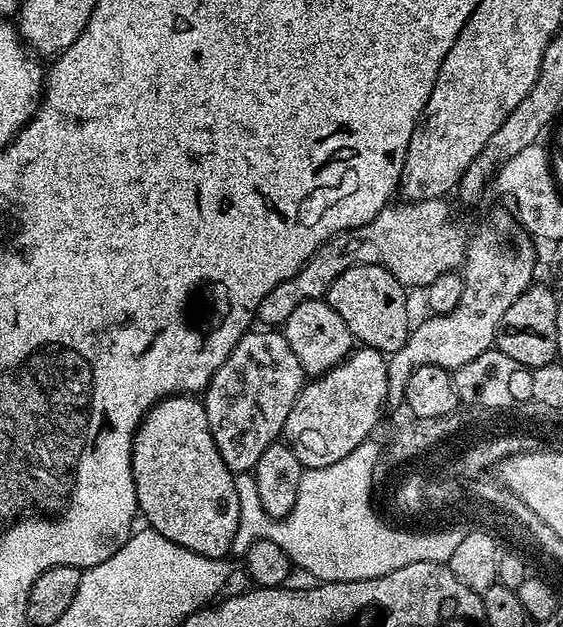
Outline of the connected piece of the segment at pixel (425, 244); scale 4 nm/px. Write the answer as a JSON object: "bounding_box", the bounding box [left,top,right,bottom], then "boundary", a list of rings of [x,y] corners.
{"bounding_box":[256,197,467,327],"boundary":[[[439,197],[422,201],[405,201],[400,203],[401,205],[390,203],[383,211],[379,211],[379,215],[375,215],[375,219],[371,219],[371,223],[367,223],[363,227],[348,229],[347,232],[340,233],[329,241],[324,241],[315,251],[315,255],[311,255],[311,259],[307,259],[307,263],[296,275],[279,283],[275,287],[275,291],[266,295],[263,303],[257,309],[256,320],[262,321],[265,324],[262,326],[265,327],[284,326],[287,315],[291,315],[291,311],[295,311],[295,307],[299,307],[299,303],[324,299],[331,283],[335,283],[335,279],[339,279],[339,275],[343,275],[343,271],[347,271],[351,267],[360,265],[383,267],[387,271],[391,271],[391,275],[395,275],[395,279],[399,279],[399,283],[409,291],[424,290],[426,285],[435,283],[435,279],[439,279],[439,275],[447,275],[460,270],[465,263],[467,232],[465,233],[464,223],[459,218],[453,217],[453,209],[448,205],[449,203],[448,200]]]}

